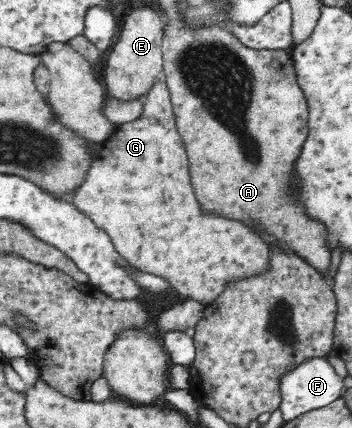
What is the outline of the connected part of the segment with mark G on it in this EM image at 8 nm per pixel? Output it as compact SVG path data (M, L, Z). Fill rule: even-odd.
M164 77L152 86L143 111L140 120L118 125L102 143L99 156L72 194L74 206L112 237L116 249L132 265L165 278L187 300L212 303L234 284L268 276L274 270L270 252L249 234L242 221L201 216L189 181L187 154L177 129L171 93Z

